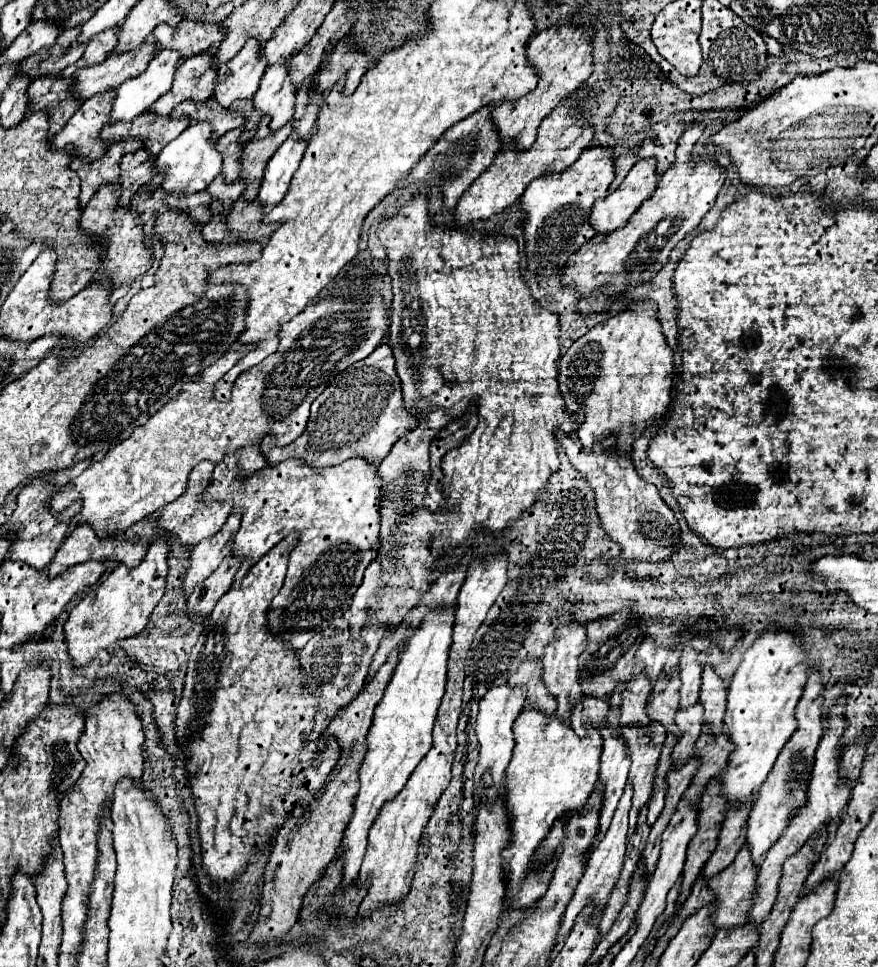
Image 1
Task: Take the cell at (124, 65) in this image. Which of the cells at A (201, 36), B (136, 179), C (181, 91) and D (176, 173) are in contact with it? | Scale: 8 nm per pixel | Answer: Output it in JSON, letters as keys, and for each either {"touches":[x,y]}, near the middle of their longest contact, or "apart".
{"A":{"touches":[155,42]},"B":"apart","C":"apart","D":"apart"}

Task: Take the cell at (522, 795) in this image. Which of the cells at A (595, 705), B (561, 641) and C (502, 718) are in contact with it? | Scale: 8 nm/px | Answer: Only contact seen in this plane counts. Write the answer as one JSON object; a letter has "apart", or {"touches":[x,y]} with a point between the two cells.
{"A":{"touches":[583,727]},"B":{"touches":[562,718]},"C":{"touches":[513,745]}}

